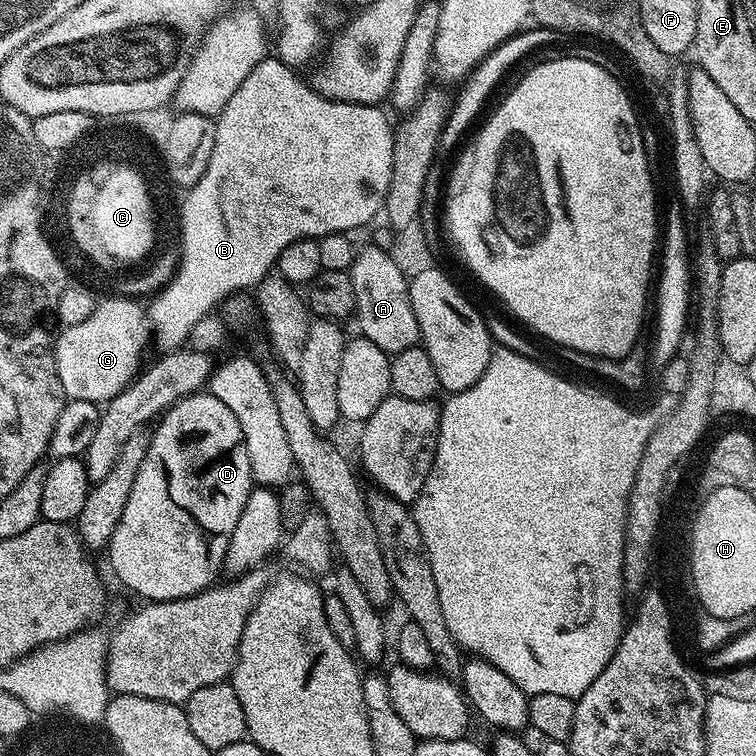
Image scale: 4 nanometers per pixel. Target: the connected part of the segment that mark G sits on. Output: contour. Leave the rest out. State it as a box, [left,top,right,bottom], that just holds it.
[55,298,150,405]

